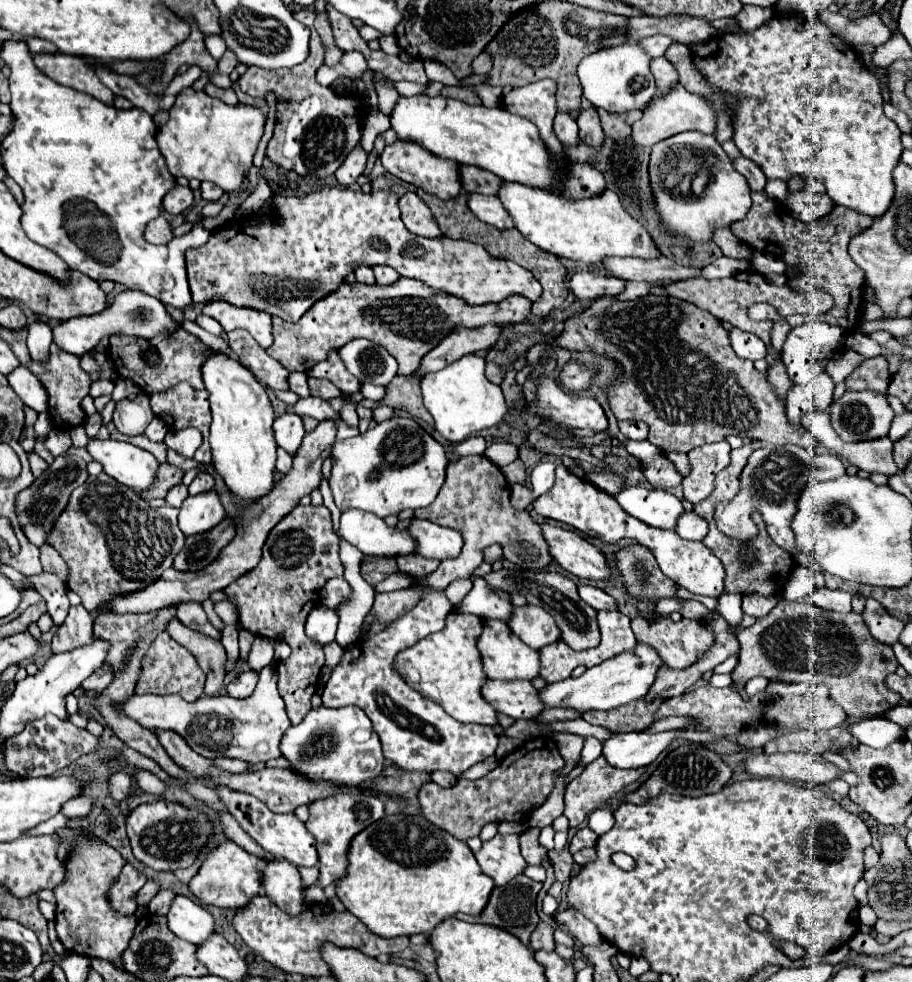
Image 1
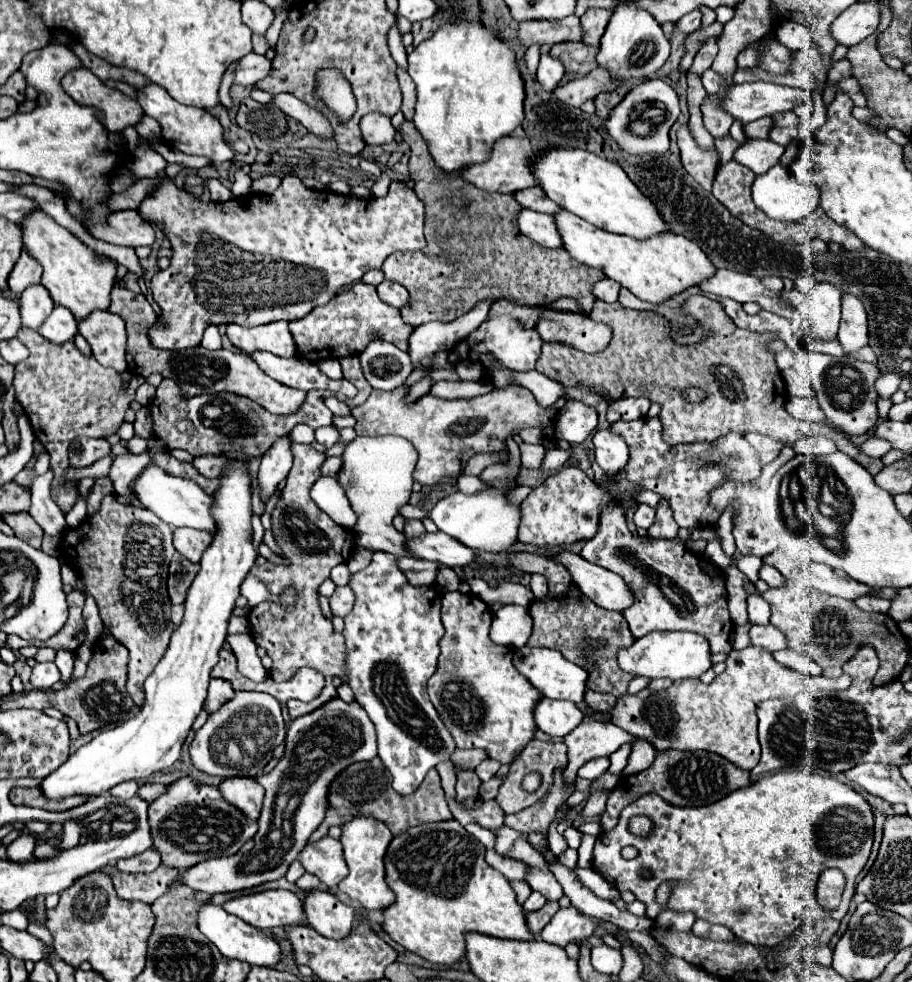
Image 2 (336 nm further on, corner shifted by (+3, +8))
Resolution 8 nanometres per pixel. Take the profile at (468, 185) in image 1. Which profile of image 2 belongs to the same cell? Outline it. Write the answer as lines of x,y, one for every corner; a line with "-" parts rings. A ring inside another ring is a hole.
531,186
531,188
525,188
525,190
517,190
513,196
515,196
515,200
519,200
519,204
523,208
529,208
529,210
535,210
535,212
555,214
555,212
561,210
559,206
555,206
553,200
547,198
547,194
539,186

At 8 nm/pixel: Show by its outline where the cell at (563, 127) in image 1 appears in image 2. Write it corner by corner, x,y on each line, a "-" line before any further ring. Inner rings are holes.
543,52
539,68
537,68
537,82
541,84
541,88
547,92
553,92
561,84
563,76
565,76
563,64
559,64
559,60
555,60
547,52

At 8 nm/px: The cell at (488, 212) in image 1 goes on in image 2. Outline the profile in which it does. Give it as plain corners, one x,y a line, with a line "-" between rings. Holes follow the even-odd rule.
519,210
517,214
517,226
519,232
531,238
533,242
545,246
545,248
559,248
559,234
555,232
555,224
551,220
551,214
541,214
533,210

